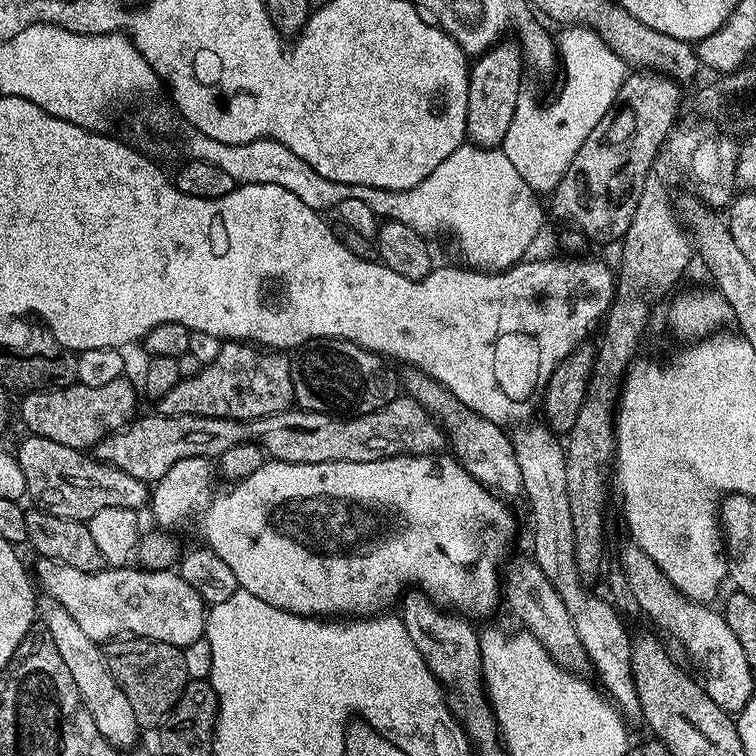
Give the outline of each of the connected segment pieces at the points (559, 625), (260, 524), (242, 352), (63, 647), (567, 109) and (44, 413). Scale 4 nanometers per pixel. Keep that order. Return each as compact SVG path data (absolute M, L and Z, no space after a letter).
M531 559L520 560L514 563L509 572L507 569L504 578L504 600L508 602L511 612L523 623L523 629L531 633L534 638L538 638L551 656L556 659L556 663L561 668L569 668L577 674L583 673L589 667L589 658L582 642L578 638L578 630L574 630L573 620L570 618L569 611L566 610L565 603L562 602L561 595L555 590L553 583L546 578L540 567Z
M445 454L427 456L391 456L385 460L375 460L374 462L338 462L331 460L330 462L318 462L317 464L287 464L281 460L269 463L266 472L269 472L268 480L272 483L272 496L220 496L213 504L208 504L208 475L213 470L212 460L183 460L182 462L174 462L174 466L170 466L170 470L166 470L166 474L162 474L160 480L155 481L154 487L150 492L150 509L152 508L152 516L157 520L159 527L164 530L176 530L179 524L184 524L192 515L195 514L199 508L204 508L204 513L200 516L200 536L205 545L211 548L212 551L218 554L218 558L222 558L222 562L226 562L226 566L230 566L230 570L234 570L234 578L237 585L243 591L249 592L254 598L262 598L262 602L270 602L270 606L278 606L287 612L293 612L299 616L315 616L317 618L359 618L361 616L374 616L383 613L385 610L397 603L401 599L402 593L409 586L415 586L419 591L425 592L433 602L443 606L448 610L455 610L460 614L472 614L468 612L488 612L496 604L496 599L500 600L502 596L502 568L500 572L500 559L504 556L504 547L512 540L512 535L516 532L516 520L512 517L512 512L507 508L505 501L501 499L497 493L493 492L491 488L485 488L484 485L479 484L477 480L472 477L470 473L464 468L463 464L457 462L451 455L444 456Z
M230 340L221 343L214 362L203 365L194 378L181 379L170 394L162 397L158 402L158 412L162 416L257 420L289 411L295 399L292 362L283 351L265 350L251 342Z
M52 597L41 599L38 604L38 616L41 625L46 629L48 635L58 649L58 654L62 657L62 662L70 671L70 676L75 683L82 688L88 704L92 706L92 712L98 720L100 730L114 740L116 744L128 744L139 739L140 727L131 709L130 702L127 701L116 679L110 674L108 664L105 661L103 647L97 642L87 637L79 628L78 622L67 613Z
M568 26L561 32L564 33L558 36L558 64L561 69L564 67L564 81L560 84L556 101L543 108L536 101L534 93L521 91L518 106L514 106L514 118L510 118L510 130L506 130L502 145L506 158L510 158L510 163L514 165L514 170L522 174L526 186L530 186L537 194L551 194L556 191L558 182L562 182L562 174L566 174L566 166L570 166L570 162L574 162L574 154L578 154L578 146L586 142L590 130L594 130L594 126L602 122L605 114L612 111L626 75L624 59L614 54L608 44L603 43L601 50L592 50L597 41L589 27Z
M121 378L106 382L106 386L86 386L79 382L65 388L48 388L44 392L30 392L20 404L20 420L34 436L62 442L62 446L81 450L95 449L112 432L131 424L136 412L138 388Z

